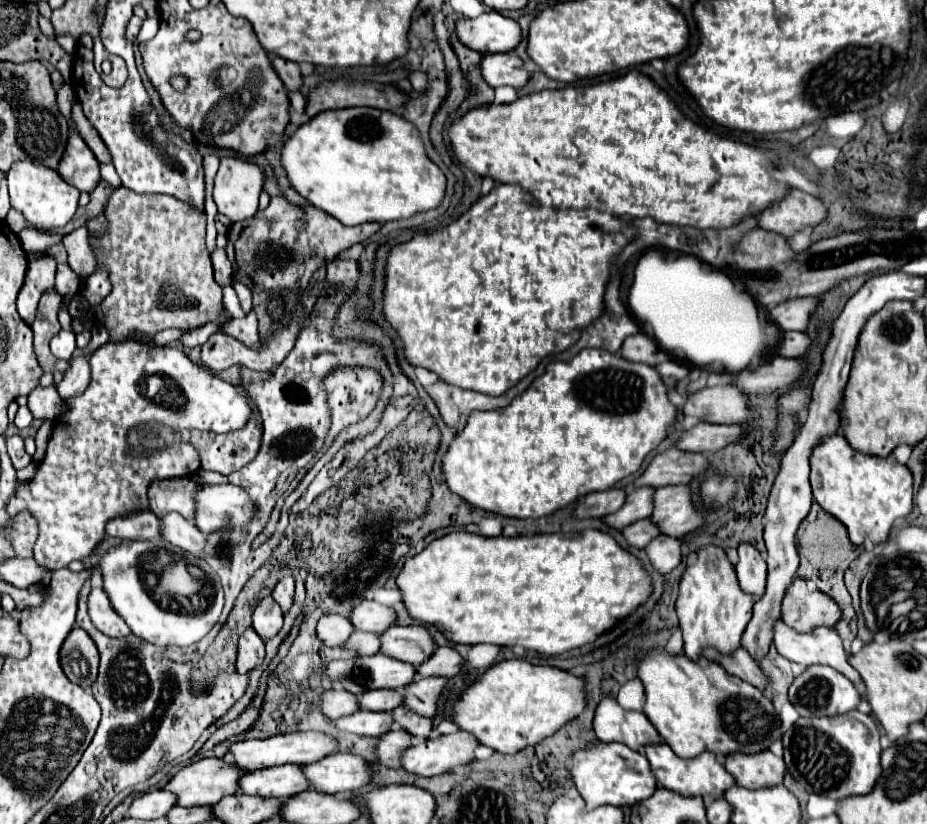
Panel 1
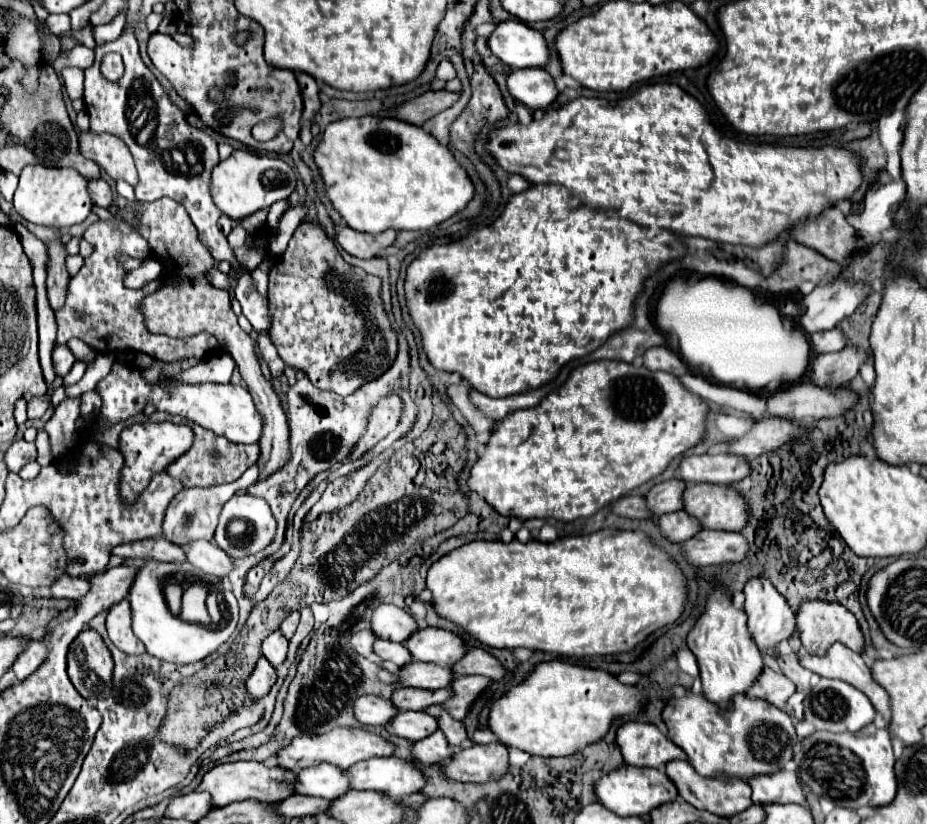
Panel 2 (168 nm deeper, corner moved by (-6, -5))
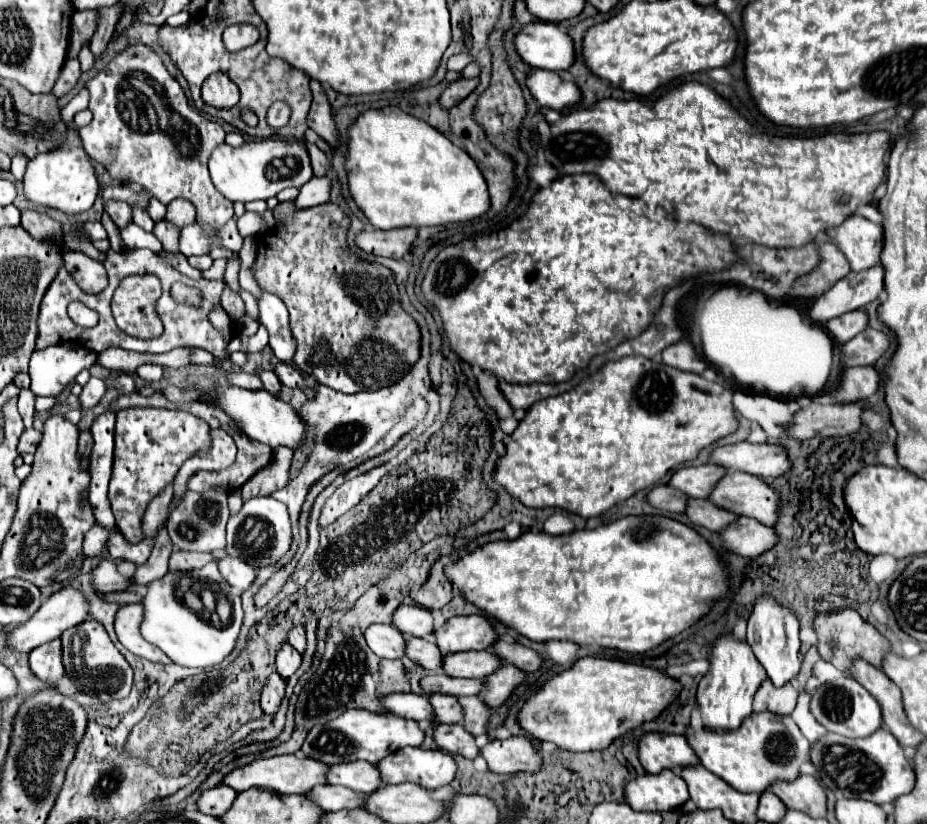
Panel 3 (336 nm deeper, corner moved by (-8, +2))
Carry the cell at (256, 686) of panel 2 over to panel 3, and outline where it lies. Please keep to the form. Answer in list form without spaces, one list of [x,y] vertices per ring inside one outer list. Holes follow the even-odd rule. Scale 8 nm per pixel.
[[[273,672],[269,676],[269,680],[265,682],[263,686],[263,692],[261,692],[261,708],[265,714],[275,714],[281,706],[281,700],[285,696],[285,680]]]

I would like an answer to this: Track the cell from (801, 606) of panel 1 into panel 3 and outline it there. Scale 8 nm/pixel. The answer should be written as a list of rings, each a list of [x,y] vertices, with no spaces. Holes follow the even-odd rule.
[[[847,608],[843,612],[829,612],[829,614],[817,616],[815,618],[815,630],[819,636],[817,648],[819,648],[821,658],[831,662],[843,674],[851,668],[855,658],[863,658],[865,662],[873,664],[875,668],[881,668],[881,660],[885,658],[885,654],[891,652],[891,642],[885,636],[881,636],[869,622],[865,622],[851,608]]]

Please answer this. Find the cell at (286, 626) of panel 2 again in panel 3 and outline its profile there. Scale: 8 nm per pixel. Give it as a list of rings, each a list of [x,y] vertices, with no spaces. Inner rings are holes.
[[[295,626],[295,630],[289,632],[289,644],[291,644],[299,654],[305,652],[305,648],[307,648],[307,638],[305,638],[305,628],[303,628],[303,626]]]

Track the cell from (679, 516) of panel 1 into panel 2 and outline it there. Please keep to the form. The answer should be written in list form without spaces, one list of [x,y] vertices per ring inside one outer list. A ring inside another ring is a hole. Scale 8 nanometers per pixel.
[[[711,483],[687,485],[683,491],[683,509],[687,511],[687,515],[695,517],[703,529],[741,531],[743,525],[747,523],[747,505],[733,487],[719,487]]]

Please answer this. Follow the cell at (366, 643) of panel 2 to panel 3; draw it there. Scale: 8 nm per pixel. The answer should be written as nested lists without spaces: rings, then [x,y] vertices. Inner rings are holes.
[[[373,624],[365,632],[365,640],[379,658],[403,658],[405,656],[405,634],[399,632],[395,626]]]

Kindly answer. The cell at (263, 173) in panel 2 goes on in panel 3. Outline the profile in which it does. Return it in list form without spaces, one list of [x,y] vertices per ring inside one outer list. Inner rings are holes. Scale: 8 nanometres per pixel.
[[[269,138],[263,142],[245,142],[241,148],[231,148],[229,144],[217,146],[209,156],[209,172],[215,188],[231,202],[251,202],[267,200],[277,196],[283,188],[301,188],[313,178],[307,146],[299,140],[279,140]]]

